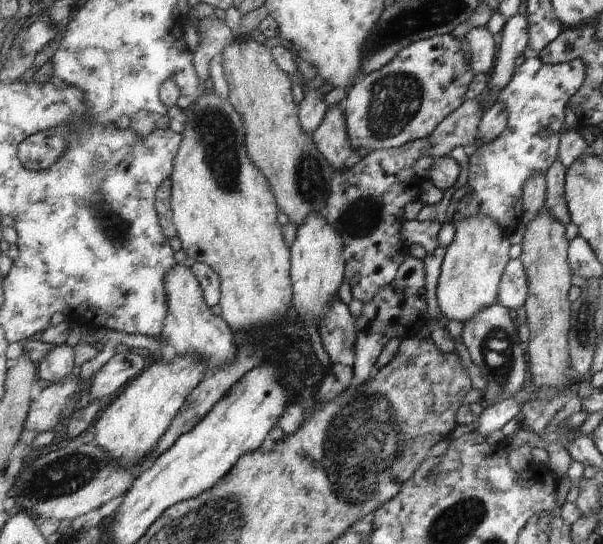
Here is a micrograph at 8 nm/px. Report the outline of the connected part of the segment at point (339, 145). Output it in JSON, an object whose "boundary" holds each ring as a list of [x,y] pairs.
{"boundary":[[[338,104],[329,106],[323,123],[312,135],[320,152],[336,171],[356,166],[365,156],[353,146],[347,132],[345,112],[338,108]]]}

